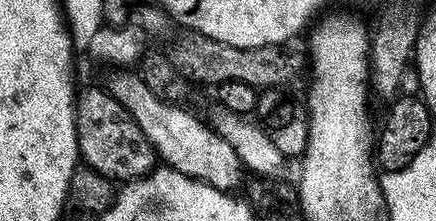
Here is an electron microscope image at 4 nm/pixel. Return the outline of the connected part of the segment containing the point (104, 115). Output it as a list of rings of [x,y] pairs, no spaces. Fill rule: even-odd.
[[[105,87],[86,88],[83,92],[81,89],[77,93],[74,102],[74,121],[76,122],[78,155],[85,167],[96,170],[115,182],[135,180],[154,171],[156,153],[152,142],[148,142],[148,138],[144,136],[144,130],[140,130],[140,126],[136,126],[132,114],[128,114],[128,110],[124,110],[124,106],[120,106],[120,102],[116,102],[116,98],[112,98],[112,94],[106,91]]]

